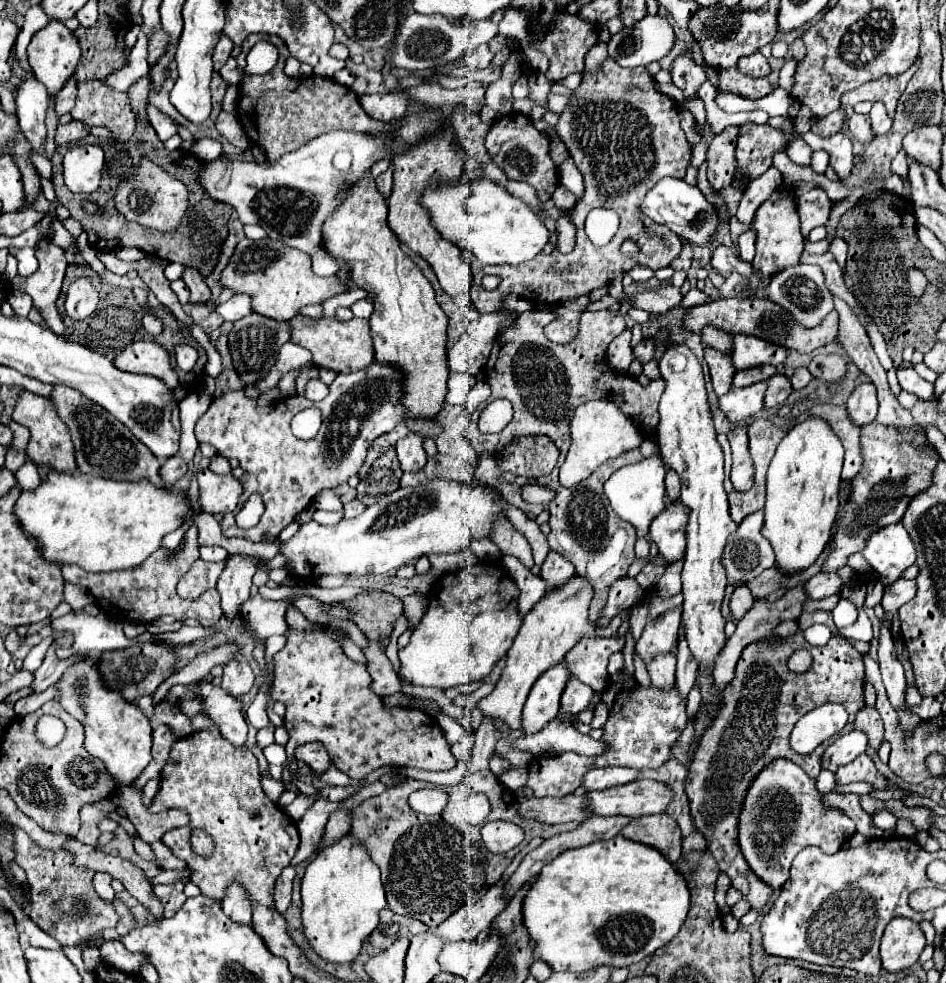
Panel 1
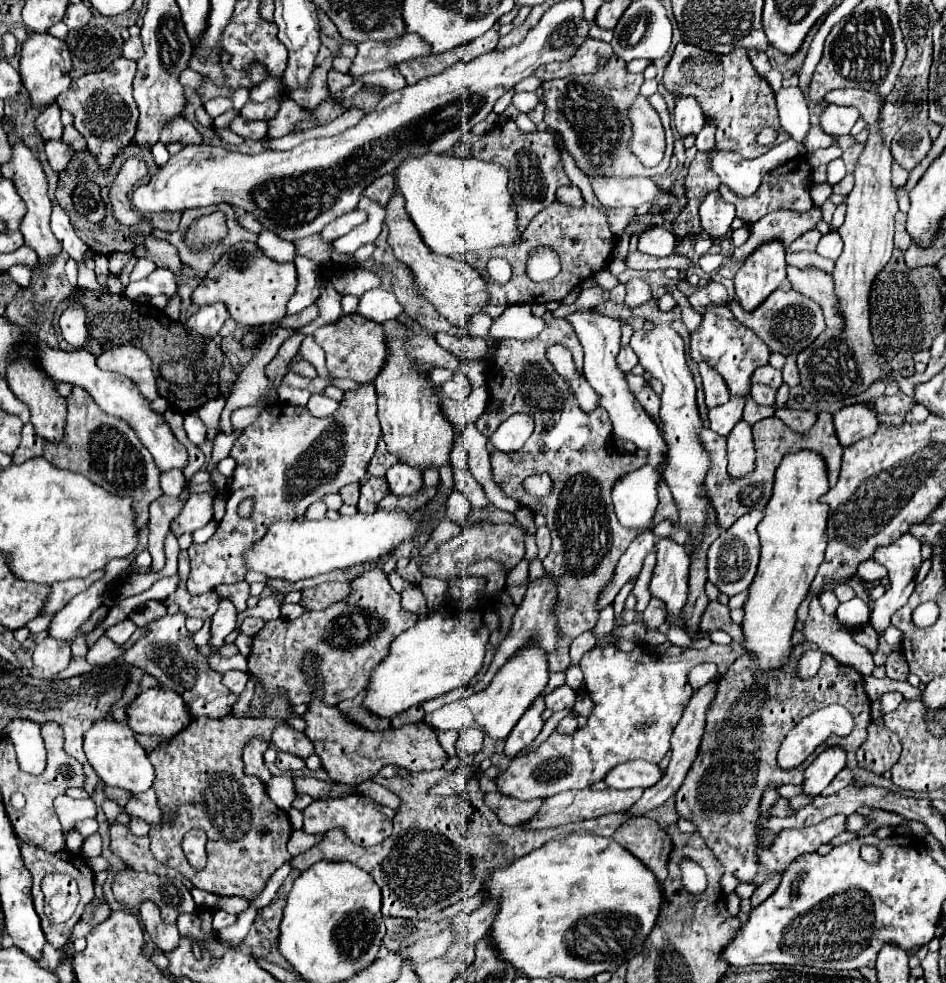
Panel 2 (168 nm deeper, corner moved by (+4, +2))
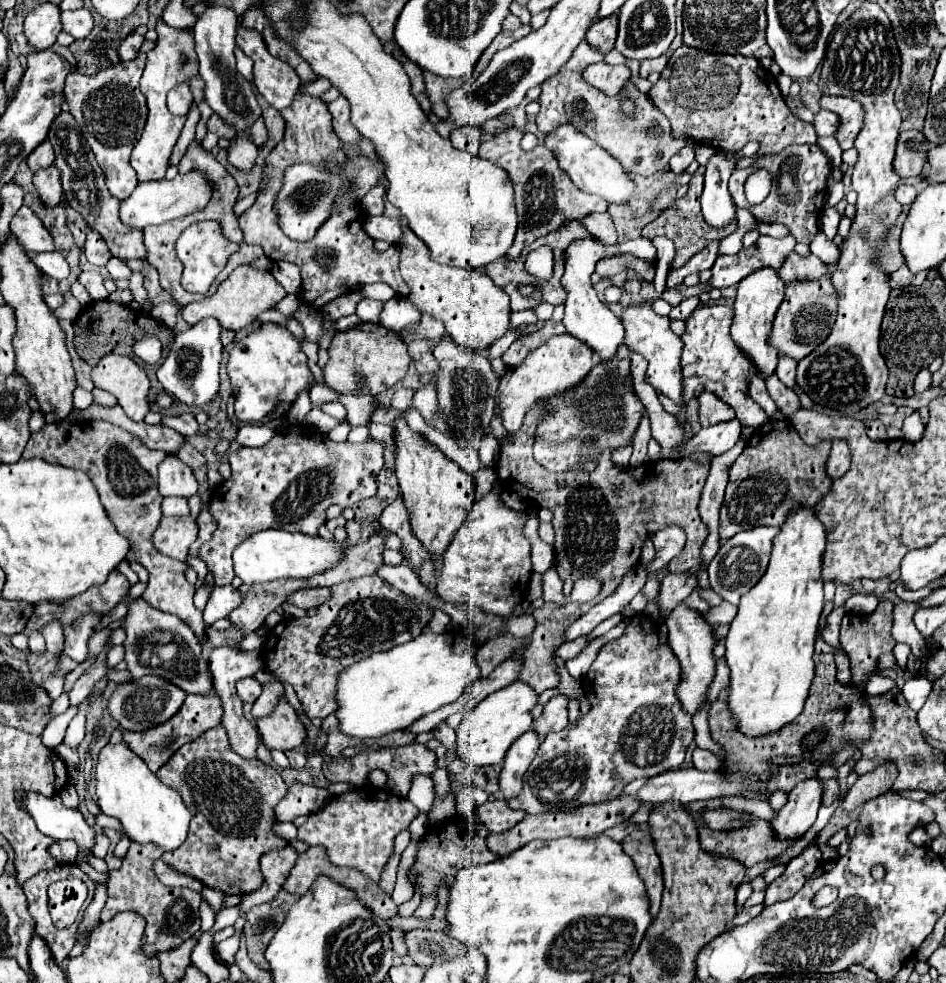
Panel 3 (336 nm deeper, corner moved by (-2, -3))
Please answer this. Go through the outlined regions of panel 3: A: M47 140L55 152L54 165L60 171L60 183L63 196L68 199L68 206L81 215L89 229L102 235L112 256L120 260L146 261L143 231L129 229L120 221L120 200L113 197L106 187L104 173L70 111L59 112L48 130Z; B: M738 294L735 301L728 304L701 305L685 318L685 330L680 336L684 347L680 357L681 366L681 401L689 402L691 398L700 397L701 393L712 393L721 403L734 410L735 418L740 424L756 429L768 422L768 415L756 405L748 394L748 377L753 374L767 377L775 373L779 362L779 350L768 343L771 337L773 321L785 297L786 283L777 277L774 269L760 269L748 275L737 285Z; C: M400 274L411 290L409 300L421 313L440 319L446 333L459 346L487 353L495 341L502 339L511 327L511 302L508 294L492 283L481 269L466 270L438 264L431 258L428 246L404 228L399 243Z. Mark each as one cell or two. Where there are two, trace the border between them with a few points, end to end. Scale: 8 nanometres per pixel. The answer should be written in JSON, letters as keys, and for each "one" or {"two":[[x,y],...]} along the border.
{"A":"one","B":{"two":[[731,304],[732,317],[729,336],[733,343],[747,357],[757,373]]},"C":"one"}

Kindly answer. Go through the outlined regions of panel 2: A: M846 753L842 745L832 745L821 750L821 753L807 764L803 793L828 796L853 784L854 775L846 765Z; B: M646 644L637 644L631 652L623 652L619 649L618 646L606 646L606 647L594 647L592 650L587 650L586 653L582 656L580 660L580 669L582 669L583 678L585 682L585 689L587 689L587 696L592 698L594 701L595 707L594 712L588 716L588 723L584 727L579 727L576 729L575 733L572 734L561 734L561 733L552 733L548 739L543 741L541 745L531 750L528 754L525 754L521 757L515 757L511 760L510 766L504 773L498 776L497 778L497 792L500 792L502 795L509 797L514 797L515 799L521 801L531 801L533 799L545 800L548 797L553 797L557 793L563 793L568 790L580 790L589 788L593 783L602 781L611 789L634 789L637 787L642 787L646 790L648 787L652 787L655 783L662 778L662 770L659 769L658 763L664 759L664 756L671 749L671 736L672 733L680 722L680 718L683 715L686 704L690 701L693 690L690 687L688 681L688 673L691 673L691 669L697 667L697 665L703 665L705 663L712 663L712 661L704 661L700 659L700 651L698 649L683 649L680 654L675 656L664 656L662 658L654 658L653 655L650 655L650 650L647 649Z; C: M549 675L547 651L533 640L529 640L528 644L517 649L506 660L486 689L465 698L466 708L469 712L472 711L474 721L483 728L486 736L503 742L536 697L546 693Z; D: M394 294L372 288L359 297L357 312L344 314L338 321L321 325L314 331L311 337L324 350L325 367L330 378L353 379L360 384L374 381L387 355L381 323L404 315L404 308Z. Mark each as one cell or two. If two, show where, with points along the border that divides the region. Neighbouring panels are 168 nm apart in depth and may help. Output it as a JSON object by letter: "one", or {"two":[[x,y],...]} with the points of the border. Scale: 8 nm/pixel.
{"A":{"two":[[846,765],[821,791],[821,794]]},"B":{"two":[[657,764],[642,758],[626,760],[616,764],[603,779]]},"C":"one","D":{"two":[[356,313],[368,318],[380,323]]}}

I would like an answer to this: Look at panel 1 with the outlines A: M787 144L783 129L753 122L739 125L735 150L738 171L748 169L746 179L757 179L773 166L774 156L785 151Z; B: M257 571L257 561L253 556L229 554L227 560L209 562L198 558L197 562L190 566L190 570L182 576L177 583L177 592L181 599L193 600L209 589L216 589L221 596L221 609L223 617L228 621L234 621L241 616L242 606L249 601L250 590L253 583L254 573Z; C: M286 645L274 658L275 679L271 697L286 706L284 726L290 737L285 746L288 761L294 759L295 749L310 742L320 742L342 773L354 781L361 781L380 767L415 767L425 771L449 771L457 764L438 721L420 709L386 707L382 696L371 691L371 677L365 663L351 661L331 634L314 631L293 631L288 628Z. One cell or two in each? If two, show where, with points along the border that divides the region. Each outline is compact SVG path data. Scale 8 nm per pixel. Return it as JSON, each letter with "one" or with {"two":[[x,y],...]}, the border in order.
{"A":"one","B":{"two":[[226,560],[218,576],[215,588]]},"C":"one"}

